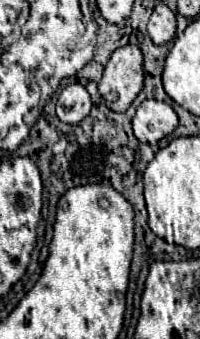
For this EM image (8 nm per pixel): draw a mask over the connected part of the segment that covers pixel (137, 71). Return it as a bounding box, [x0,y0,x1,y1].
[99,44,143,112]

